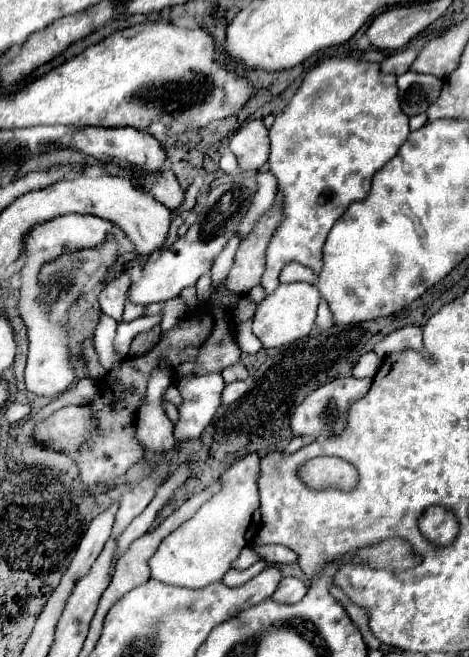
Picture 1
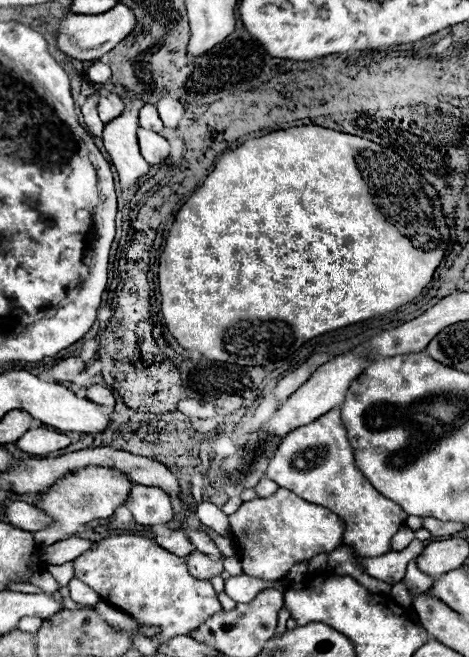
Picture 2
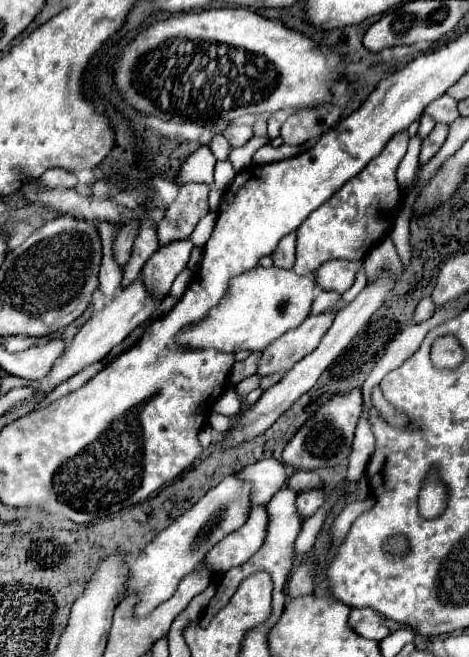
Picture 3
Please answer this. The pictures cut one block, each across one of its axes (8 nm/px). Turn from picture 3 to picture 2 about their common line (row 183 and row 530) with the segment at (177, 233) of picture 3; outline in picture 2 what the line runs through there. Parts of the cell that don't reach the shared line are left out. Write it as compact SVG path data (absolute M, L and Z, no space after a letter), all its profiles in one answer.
M190 530L190 540L192 540L192 544L196 546L196 550L198 552L202 552L202 554L208 554L208 556L212 556L212 558L220 558L222 554L220 554L220 550L216 548L216 544L204 534L204 532L196 532L196 530Z

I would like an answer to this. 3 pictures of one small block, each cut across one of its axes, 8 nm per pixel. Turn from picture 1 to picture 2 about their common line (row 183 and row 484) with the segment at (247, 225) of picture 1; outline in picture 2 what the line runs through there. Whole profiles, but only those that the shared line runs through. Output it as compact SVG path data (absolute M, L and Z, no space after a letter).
M262 478L258 484L256 484L256 494L260 496L260 498L268 498L268 496L272 496L272 494L276 494L278 492L278 486L272 482L272 480L268 480L268 478Z

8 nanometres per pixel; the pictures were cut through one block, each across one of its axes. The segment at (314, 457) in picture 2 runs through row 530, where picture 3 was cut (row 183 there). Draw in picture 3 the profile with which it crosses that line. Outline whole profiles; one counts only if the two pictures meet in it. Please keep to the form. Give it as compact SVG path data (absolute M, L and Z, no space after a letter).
M402 130L390 138L386 148L376 158L372 158L358 176L348 180L328 202L316 208L302 222L296 244L296 274L308 276L310 272L316 272L320 264L336 260L334 256L344 256L340 260L362 260L368 250L390 232L402 204L402 192L396 182L396 168L404 158L406 148L408 132Z

